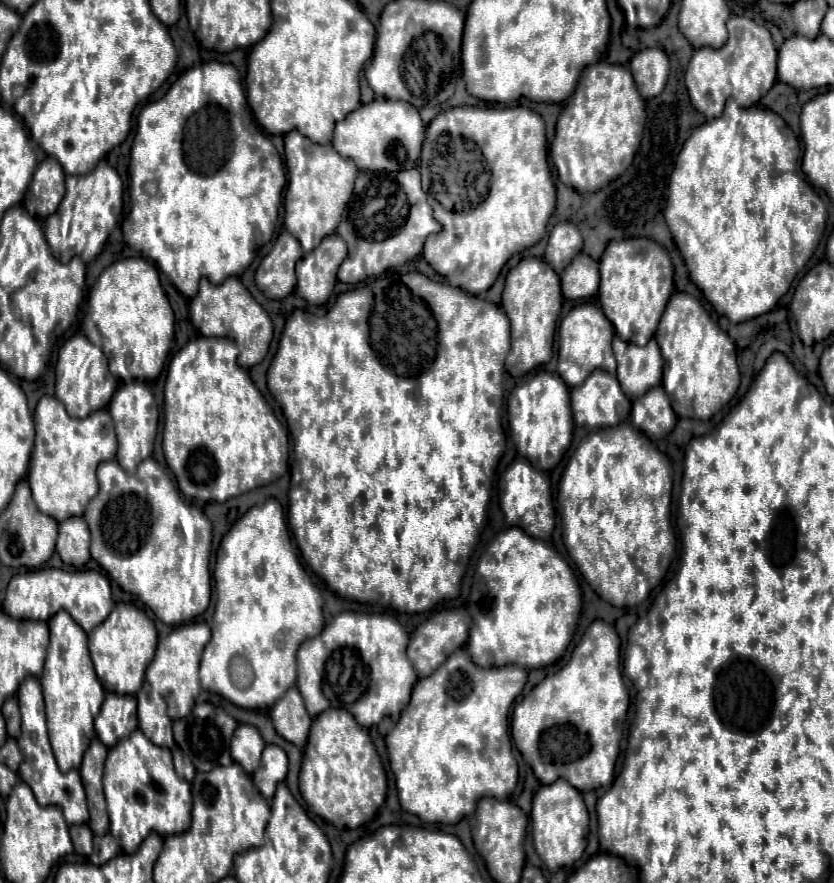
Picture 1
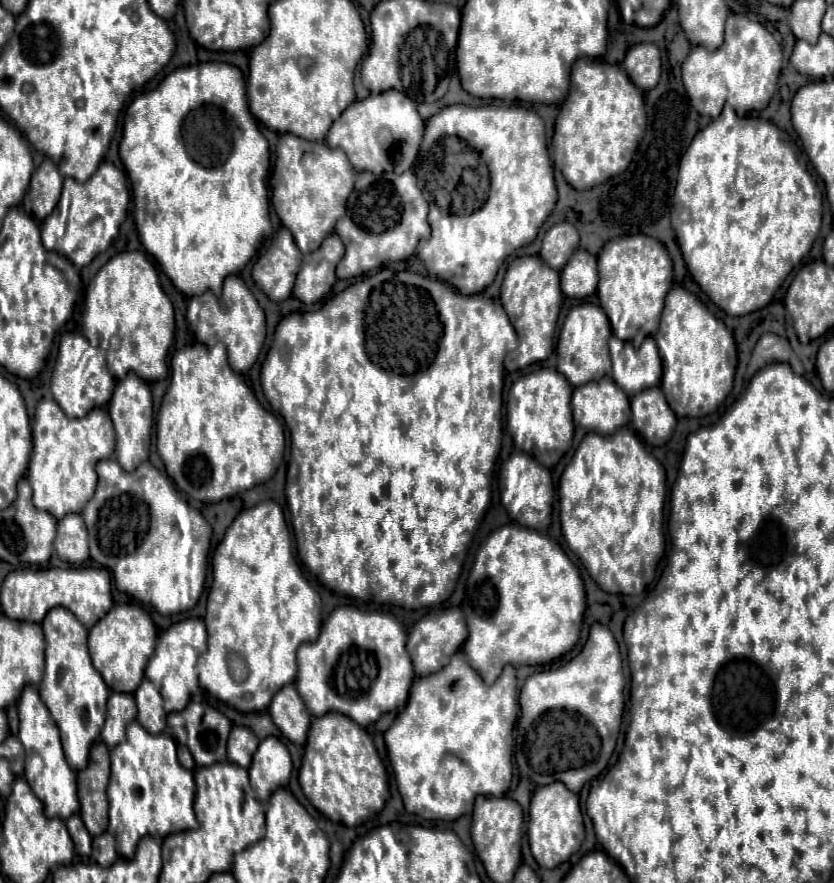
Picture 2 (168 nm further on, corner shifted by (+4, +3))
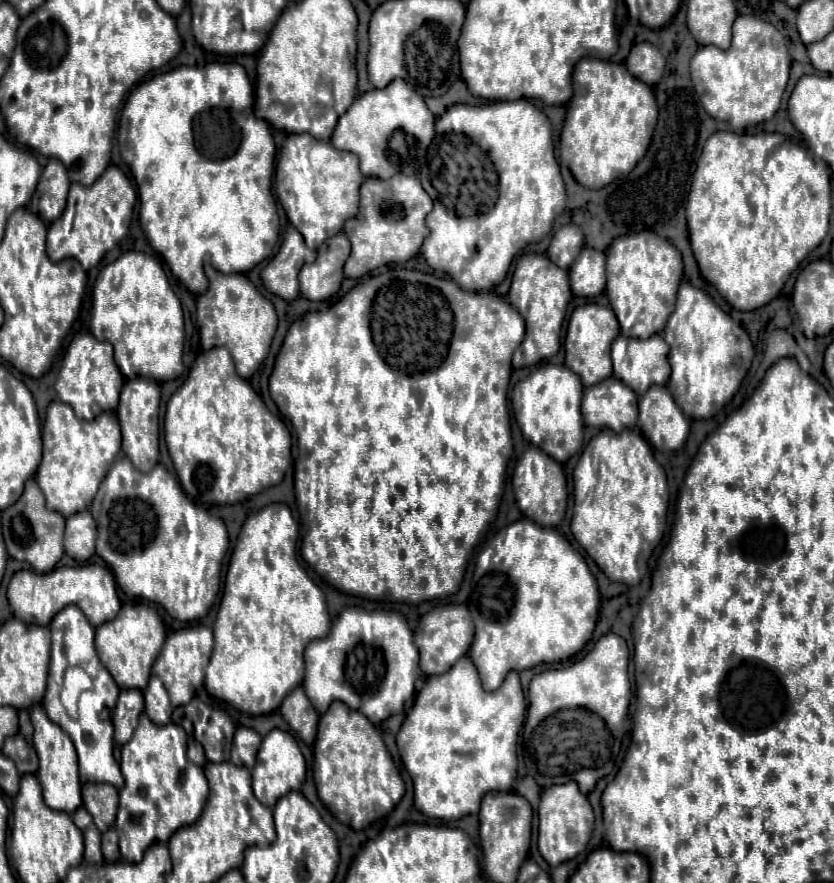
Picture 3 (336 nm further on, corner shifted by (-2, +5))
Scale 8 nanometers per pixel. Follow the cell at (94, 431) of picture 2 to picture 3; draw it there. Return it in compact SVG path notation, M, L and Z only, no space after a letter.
M53 401L47 409L43 425L43 461L35 477L45 495L47 507L59 511L63 517L89 509L95 491L99 489L99 483L107 475L119 449L121 431L115 413L103 413L99 419L87 423L85 419L77 419L67 403Z

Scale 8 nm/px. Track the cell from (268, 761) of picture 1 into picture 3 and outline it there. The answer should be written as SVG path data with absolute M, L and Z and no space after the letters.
M273 729L261 741L261 747L259 747L259 753L257 753L257 763L253 767L251 787L253 787L255 797L263 805L273 809L279 797L283 797L289 791L299 791L301 789L305 773L307 773L305 759L303 759L303 753L301 753L295 737L291 733L287 733L287 731Z

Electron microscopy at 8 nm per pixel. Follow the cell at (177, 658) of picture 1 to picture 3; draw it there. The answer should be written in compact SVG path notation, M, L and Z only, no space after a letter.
M205 625L185 627L169 634L159 659L155 661L153 673L159 675L159 679L163 679L163 685L167 687L167 693L171 695L173 707L187 705L193 699L195 691L203 685L205 667L209 663L211 651L213 651L213 631Z

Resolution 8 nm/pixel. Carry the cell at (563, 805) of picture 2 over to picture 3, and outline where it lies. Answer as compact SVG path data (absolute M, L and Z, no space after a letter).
M575 781L563 783L563 785L553 785L541 793L541 803L539 803L539 853L543 859L551 865L557 867L563 861L573 859L579 855L593 831L593 809L587 801L587 797L577 789Z

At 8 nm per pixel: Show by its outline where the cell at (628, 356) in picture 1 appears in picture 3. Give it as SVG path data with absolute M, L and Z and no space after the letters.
M619 335L613 341L611 357L613 357L613 375L627 387L631 387L637 395L645 395L651 385L665 385L669 381L671 375L669 345L663 341L661 335L653 335L649 339L631 339Z

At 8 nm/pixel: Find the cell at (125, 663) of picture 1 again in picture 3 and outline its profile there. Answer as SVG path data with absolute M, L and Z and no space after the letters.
M137 603L137 605L123 605L119 615L111 623L103 623L103 627L95 633L95 647L99 653L101 663L109 669L115 683L121 689L145 689L151 667L163 647L165 641L165 627L161 617L157 615L155 607Z

